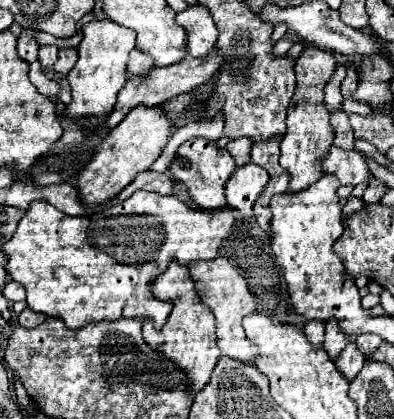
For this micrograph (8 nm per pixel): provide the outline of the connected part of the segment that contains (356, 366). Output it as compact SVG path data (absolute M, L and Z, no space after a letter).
M349 342L345 346L345 350L335 358L335 364L337 364L337 370L343 374L345 380L353 380L361 368L363 368L363 362L365 362L365 356L355 348L353 342Z

